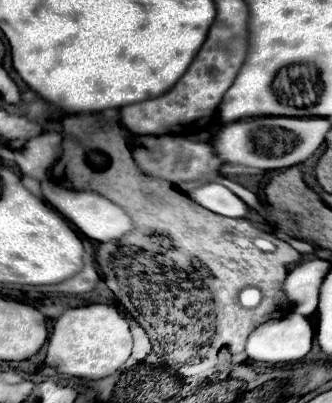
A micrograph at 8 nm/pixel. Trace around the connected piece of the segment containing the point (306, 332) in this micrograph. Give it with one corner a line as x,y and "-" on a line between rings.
292,312
280,320
260,324
248,338
246,354
250,360
260,362
294,362
310,352
314,338
308,318

